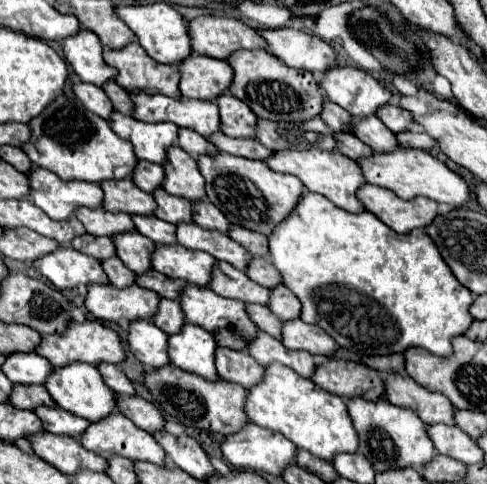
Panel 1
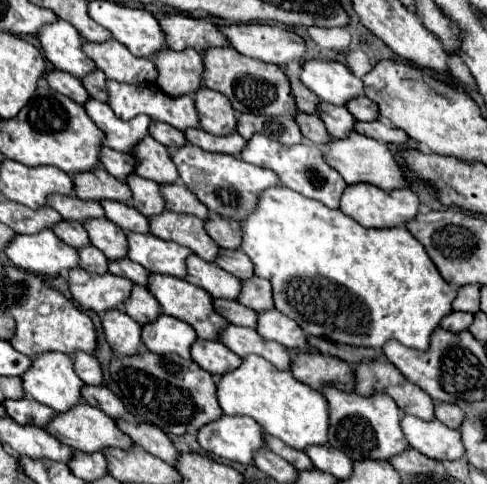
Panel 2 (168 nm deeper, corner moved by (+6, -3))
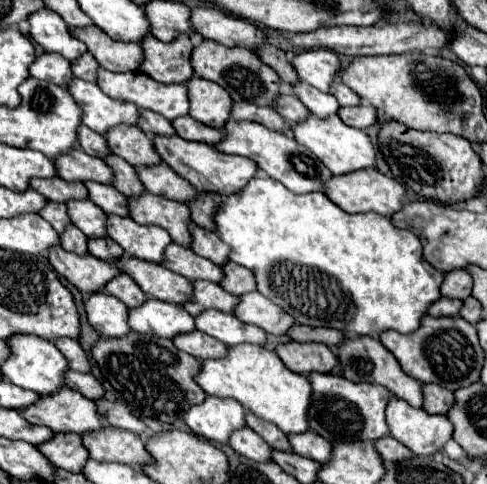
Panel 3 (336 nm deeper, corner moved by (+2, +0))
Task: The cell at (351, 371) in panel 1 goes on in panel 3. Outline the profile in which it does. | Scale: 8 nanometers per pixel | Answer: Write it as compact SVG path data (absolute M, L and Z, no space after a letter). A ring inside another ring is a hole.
M284 342L274 348L274 352L280 356L280 360L286 364L286 368L294 370L296 374L310 374L310 372L340 372L338 370L338 358L336 354L316 342Z

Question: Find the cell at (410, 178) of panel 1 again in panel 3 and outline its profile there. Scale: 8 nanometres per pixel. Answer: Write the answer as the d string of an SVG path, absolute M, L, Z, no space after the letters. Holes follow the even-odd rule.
M308 114L308 118L304 122L298 122L292 126L292 132L294 132L296 142L300 142L308 150L312 150L312 154L316 154L316 158L320 158L332 174L348 174L352 170L362 170L362 168L374 166L374 162L376 162L376 148L372 146L368 134L358 128L346 126L334 114L332 114L332 118L316 118L316 114Z

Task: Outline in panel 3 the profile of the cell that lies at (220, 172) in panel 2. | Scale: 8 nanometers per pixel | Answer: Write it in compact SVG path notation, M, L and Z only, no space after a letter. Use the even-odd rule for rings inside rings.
M154 136L154 150L158 152L158 156L176 172L180 174L184 180L188 180L198 192L218 192L222 196L234 194L238 190L242 190L246 186L246 182L250 178L254 178L258 166L244 158L244 156L232 156L232 154L224 154L218 152L214 146L210 144L200 144L200 142L190 142L184 140L180 136Z

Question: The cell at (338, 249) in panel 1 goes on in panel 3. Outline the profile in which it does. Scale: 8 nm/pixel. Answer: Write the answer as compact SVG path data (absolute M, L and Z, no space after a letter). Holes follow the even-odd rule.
M252 178L244 190L226 196L214 214L218 236L230 246L230 260L252 270L256 290L296 322L336 328L344 334L380 336L384 330L414 332L428 306L440 298L442 272L422 256L416 234L396 228L378 214L348 214L320 192L294 194L272 178Z

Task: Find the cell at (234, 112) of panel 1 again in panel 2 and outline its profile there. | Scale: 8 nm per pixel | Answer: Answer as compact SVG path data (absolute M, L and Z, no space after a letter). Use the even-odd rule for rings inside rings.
M202 87L194 93L196 109L200 113L200 127L212 135L232 135L236 131L234 109L222 93Z

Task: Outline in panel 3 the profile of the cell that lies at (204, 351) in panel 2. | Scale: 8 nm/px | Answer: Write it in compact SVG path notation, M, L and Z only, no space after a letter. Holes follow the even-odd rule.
M192 330L188 334L180 334L180 336L172 338L172 342L174 342L174 346L178 346L178 350L184 350L198 360L224 358L226 350L228 350L224 344L216 342L214 338L208 338L206 334L200 334L198 330Z

